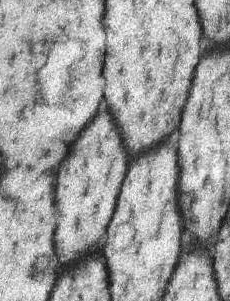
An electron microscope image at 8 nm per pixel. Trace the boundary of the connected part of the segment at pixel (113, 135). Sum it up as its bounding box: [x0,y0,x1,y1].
[56,110,130,264]

